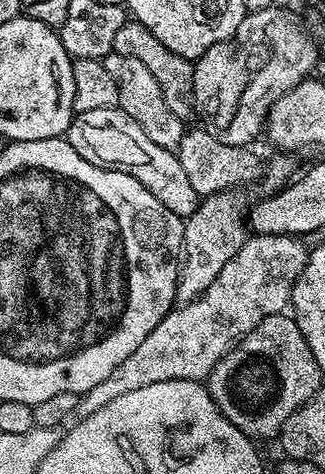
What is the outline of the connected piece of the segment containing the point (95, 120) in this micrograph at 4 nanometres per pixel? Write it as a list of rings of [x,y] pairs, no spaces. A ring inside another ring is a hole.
[[[118,106],[96,108],[93,112],[75,114],[64,137],[68,145],[73,148],[74,153],[79,154],[84,162],[96,164],[99,170],[115,170],[127,178],[135,178],[139,186],[144,187],[147,194],[151,194],[154,201],[159,202],[171,216],[185,220],[190,217],[192,212],[196,212],[200,195],[196,192],[196,188],[192,188],[192,184],[188,184],[188,176],[184,172],[184,168],[180,168],[177,153],[160,148],[158,144],[152,144],[152,140],[148,140],[148,136],[140,128],[140,124],[136,124],[136,120],[132,120]]]

